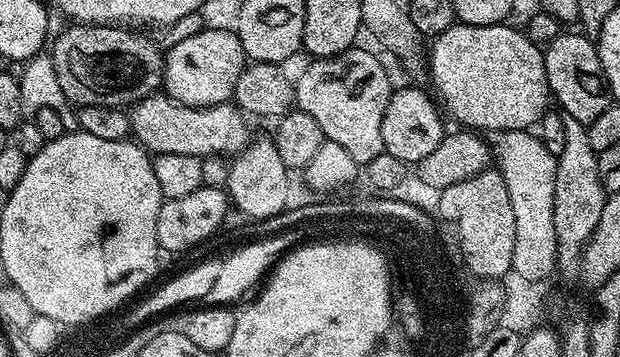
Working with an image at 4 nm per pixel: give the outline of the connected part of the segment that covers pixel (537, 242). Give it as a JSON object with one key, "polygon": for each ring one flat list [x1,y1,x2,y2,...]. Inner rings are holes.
{"polygon":[[528,130,493,132,490,136,495,167,510,190,510,206,514,206,514,258,512,271,522,278,547,281,556,263,554,230,554,186,557,157,546,150,539,135]]}

